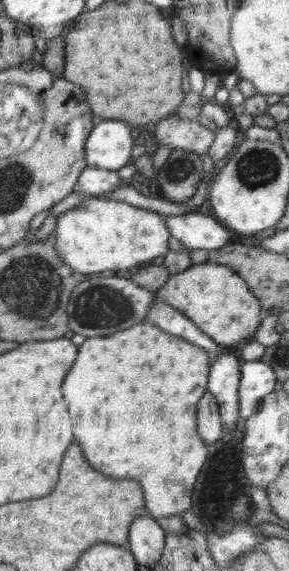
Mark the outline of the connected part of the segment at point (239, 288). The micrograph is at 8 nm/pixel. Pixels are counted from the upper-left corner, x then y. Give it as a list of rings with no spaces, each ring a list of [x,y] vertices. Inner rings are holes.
[[[205,262],[171,275],[154,296],[179,310],[225,349],[236,350],[254,338],[263,318],[254,292],[231,268],[219,264]]]

